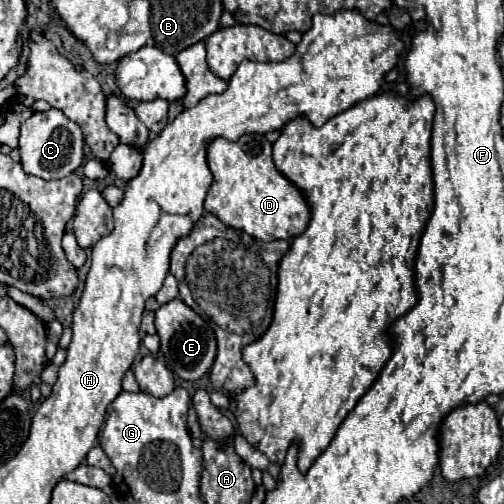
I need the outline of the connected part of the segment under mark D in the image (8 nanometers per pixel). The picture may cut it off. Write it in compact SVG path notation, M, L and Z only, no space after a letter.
M243 135L239 141L213 139L207 147L207 163L213 173L213 183L205 197L205 211L225 225L259 241L291 241L307 229L309 205L301 191L275 169L271 143L265 135Z

